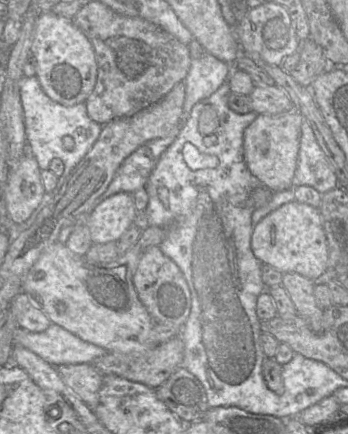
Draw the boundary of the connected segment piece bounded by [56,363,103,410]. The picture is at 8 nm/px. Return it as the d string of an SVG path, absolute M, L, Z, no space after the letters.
M88 363L66 364L56 368L66 386L94 410L99 402L103 375Z

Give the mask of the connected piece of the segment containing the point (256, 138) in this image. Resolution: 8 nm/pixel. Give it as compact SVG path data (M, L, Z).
M296 109L276 115L258 114L244 130L243 150L246 165L251 174L273 192L293 187L292 179L297 166L303 120L304 117Z

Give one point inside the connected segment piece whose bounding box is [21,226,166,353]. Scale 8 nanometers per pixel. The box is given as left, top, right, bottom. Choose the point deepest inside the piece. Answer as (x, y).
(98, 303)

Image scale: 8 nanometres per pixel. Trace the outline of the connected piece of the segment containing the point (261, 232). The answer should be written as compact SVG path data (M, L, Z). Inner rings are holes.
M296 200L270 212L254 227L251 234L254 256L282 273L298 273L310 280L322 275L328 267L328 247L318 208Z

